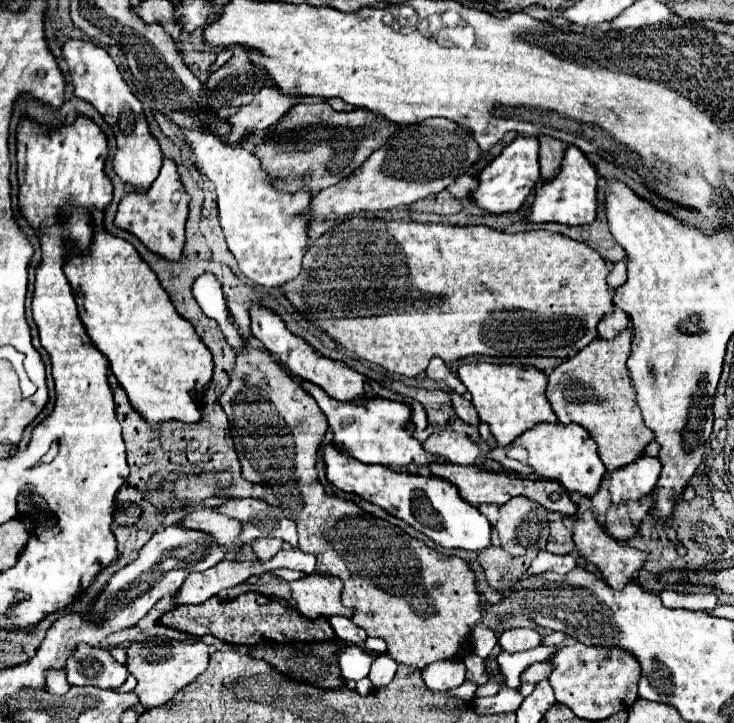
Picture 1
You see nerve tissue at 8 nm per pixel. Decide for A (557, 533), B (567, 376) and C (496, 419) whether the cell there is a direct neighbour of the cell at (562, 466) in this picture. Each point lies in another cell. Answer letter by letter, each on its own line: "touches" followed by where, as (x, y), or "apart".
A: apart
B: touches (592, 439)
C: touches (526, 429)

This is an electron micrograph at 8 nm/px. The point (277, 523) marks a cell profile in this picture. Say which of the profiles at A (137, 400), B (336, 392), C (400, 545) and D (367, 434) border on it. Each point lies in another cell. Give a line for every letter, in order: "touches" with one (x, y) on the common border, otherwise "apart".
A: apart
B: apart
C: touches (285, 516)
D: apart

